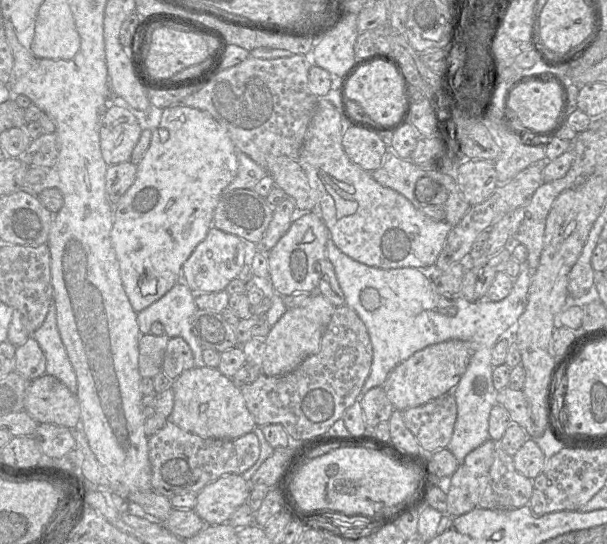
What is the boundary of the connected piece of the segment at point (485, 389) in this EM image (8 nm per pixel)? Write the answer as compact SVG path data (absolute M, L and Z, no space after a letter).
M331 238L328 239L326 243L326 258L329 259L329 261L332 263L335 274L338 280L338 283L340 285L340 288L342 289L342 292L345 297L345 304L352 308L360 317L360 319L363 321L365 324L371 345L372 345L372 350L373 350L373 357L372 357L372 364L371 364L371 369L370 373L361 389L361 395L365 394L368 390L371 388L377 387L377 386L383 386L385 383L386 379L388 378L390 372L400 363L403 361L407 360L411 355L414 353L430 346L433 344L441 343L444 341L448 340L462 340L466 341L470 344L471 347L471 359L470 362L467 366L467 369L463 376L461 377L459 383L453 390L453 395L455 397L455 401L457 404L457 416L456 416L456 421L453 429L453 434L450 439L450 442L447 446L449 451L454 455L456 460L458 461L459 464L461 464L465 457L474 449L478 448L481 446L483 443L485 443L487 440L490 439L489 437L489 432L488 432L488 427L489 427L489 416L492 407L497 403L497 393L498 391L495 389L492 381L492 373L493 373L493 366L491 364L491 356L492 356L492 351L499 339L502 337L505 337L509 335L513 329L515 328L515 325L517 324L517 321L519 317L522 315L522 313L525 310L526 304L527 304L527 299L528 299L528 291L529 291L529 286L531 282L531 276L532 272L531 270L528 269L527 267L527 260L525 263L522 263L522 271L520 274L514 279L513 287L511 292L507 297L500 301L490 301L490 300L478 300L476 302L469 302L465 298L463 298L461 295L451 295L450 293L441 293L437 290L436 286L433 284L432 281L430 281L423 273L421 273L417 268L413 267L402 267L402 268L393 268L393 269L383 269L383 268L378 268L378 267L372 267L365 265L363 263L360 263L351 257L347 256L344 254L333 242Z

